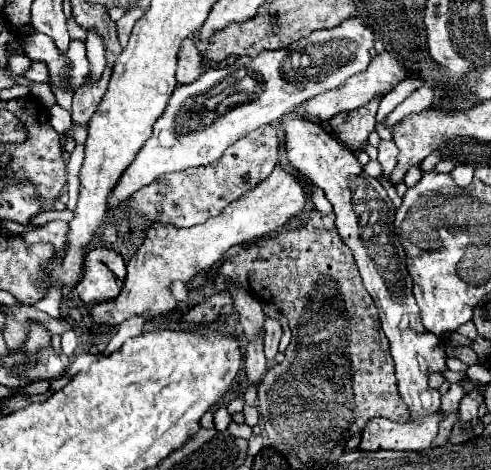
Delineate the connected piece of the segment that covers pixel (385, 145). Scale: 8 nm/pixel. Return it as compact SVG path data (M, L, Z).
M383 140L379 144L379 156L377 156L377 162L381 164L381 176L385 180L389 180L389 174L391 170L395 168L395 160L397 160L397 148L393 146L391 140Z

